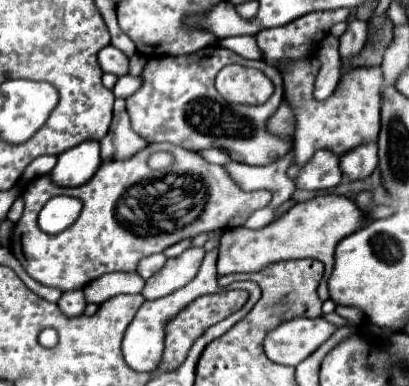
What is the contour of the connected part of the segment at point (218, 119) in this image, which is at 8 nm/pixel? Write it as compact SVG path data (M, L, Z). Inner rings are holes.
M208 45L190 55L168 55L160 59L148 59L142 71L142 87L126 99L132 129L148 143L168 141L184 149L204 151L208 145L228 151L232 161L246 165L268 165L282 157L292 143L266 131L266 119L278 109L284 99L282 75L264 61L248 61L230 49L220 45ZM226 59L236 59L246 67L260 69L272 83L274 95L258 107L234 105L220 97L214 87L216 73L226 65Z

